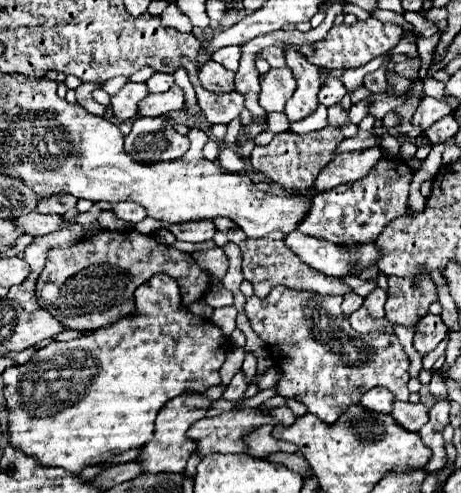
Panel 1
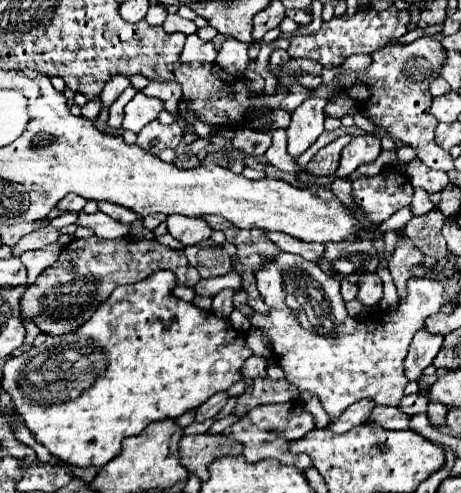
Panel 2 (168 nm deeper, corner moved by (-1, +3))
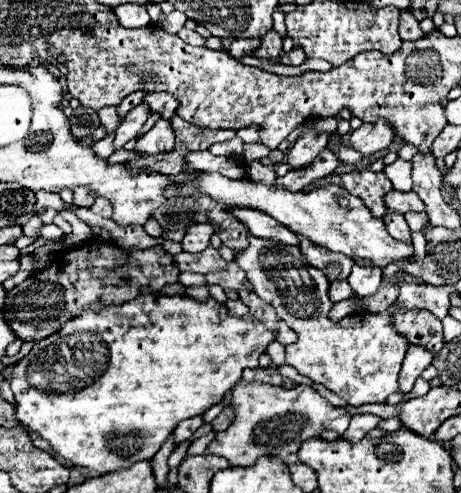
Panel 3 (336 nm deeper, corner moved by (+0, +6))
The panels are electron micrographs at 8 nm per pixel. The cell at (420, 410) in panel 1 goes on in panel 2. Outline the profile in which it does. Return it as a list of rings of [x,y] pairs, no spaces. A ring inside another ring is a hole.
[[[375,407],[369,415],[369,423],[381,429],[409,429],[409,415],[401,413],[397,407]]]

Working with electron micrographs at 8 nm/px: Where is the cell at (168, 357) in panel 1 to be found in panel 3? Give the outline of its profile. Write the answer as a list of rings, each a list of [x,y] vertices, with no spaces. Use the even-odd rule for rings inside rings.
[[[142,294],[142,296],[134,298],[132,302],[112,304],[112,306],[102,308],[100,312],[84,312],[82,316],[70,320],[70,324],[64,324],[62,330],[36,342],[34,348],[30,350],[30,354],[12,366],[12,374],[6,380],[10,382],[12,392],[14,392],[16,418],[24,426],[28,426],[32,432],[40,434],[44,440],[48,440],[52,450],[58,456],[66,458],[68,462],[88,468],[88,470],[96,470],[98,474],[106,474],[106,472],[114,472],[118,468],[128,468],[128,464],[134,464],[138,460],[150,460],[158,452],[158,448],[164,444],[168,434],[178,426],[178,422],[204,414],[210,406],[220,402],[224,398],[224,394],[242,378],[244,368],[258,368],[258,356],[266,350],[268,342],[272,342],[274,338],[276,338],[274,332],[270,332],[258,320],[254,320],[252,316],[244,316],[244,318],[232,316],[232,314],[228,314],[226,306],[218,304],[214,298],[210,298],[208,302],[198,302],[190,296]]]

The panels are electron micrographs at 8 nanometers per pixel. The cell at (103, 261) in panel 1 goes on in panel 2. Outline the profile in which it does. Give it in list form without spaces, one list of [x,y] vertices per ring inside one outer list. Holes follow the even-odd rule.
[[[91,235],[89,239],[75,239],[61,251],[57,263],[47,267],[37,277],[37,281],[23,293],[21,319],[35,321],[35,325],[47,335],[63,335],[77,331],[117,285],[137,283],[159,269],[173,271],[177,283],[185,287],[193,287],[201,279],[199,273],[187,263],[183,251],[169,249],[155,239],[131,241],[127,237],[119,237],[109,241],[95,235]]]

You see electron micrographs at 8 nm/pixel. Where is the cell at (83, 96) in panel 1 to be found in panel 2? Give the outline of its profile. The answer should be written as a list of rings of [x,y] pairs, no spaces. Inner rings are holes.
[[[93,99],[93,101],[87,101],[87,105],[81,109],[81,115],[89,121],[93,121],[101,111],[101,101],[99,99]]]

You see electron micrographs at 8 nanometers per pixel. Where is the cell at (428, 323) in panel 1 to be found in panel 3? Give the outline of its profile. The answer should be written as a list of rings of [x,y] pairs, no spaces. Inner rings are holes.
[[[412,344],[406,352],[406,358],[404,358],[404,364],[402,364],[402,370],[400,370],[400,390],[406,394],[412,390],[416,378],[422,374],[424,368],[428,368],[434,360],[434,354],[424,348],[424,346],[416,346]]]

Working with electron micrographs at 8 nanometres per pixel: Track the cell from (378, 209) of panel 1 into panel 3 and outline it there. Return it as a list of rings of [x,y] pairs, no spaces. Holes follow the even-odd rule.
[[[390,190],[384,196],[384,204],[386,204],[388,212],[400,212],[400,214],[406,214],[410,210],[414,210],[414,212],[424,210],[424,204],[422,204],[422,200],[418,198],[418,194],[414,190],[408,190],[408,192]]]

